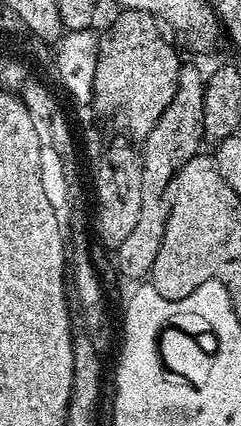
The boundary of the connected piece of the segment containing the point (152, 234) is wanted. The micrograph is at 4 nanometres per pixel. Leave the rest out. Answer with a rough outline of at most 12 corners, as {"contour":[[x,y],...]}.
{"contour":[[182,64],[140,146],[135,231],[115,250],[148,278],[167,231],[173,178],[202,152],[206,78]]}

